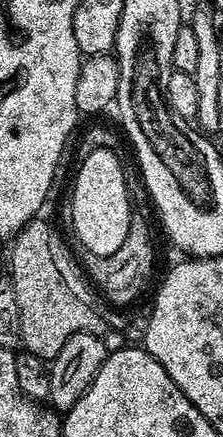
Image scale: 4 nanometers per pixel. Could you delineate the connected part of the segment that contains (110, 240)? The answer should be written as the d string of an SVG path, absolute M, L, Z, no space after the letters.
M108 147L94 149L82 155L80 161L79 170L75 173L75 186L71 189L71 225L75 228L75 237L86 252L102 257L113 255L113 251L125 243L133 216L123 165L118 155Z

